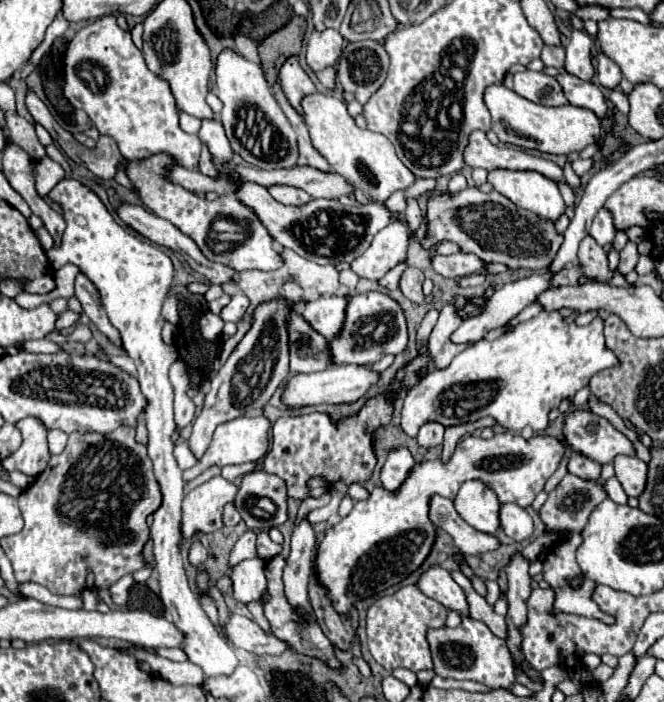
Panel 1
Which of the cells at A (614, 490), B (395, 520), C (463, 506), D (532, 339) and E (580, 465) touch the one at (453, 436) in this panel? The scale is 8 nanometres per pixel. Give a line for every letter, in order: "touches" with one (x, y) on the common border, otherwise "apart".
A: apart
B: touches (455, 447)
C: apart
D: touches (462, 423)
E: apart

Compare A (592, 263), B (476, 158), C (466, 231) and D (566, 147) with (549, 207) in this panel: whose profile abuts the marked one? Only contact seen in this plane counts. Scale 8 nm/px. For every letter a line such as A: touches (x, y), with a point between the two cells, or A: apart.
A: apart
B: touches (525, 169)
C: touches (523, 207)
D: apart

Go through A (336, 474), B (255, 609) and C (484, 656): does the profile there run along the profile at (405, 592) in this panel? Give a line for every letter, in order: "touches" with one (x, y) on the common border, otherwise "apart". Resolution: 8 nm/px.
A: apart
B: apart
C: touches (429, 643)

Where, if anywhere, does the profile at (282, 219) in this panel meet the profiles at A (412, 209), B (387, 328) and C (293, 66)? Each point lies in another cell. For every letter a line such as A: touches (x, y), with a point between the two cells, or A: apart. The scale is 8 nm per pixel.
A: touches (405, 203)
B: apart
C: apart

